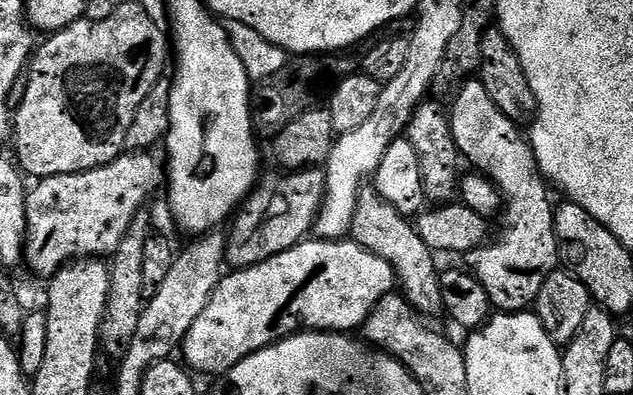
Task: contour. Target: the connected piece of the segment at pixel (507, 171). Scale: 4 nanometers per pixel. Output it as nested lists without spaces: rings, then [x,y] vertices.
[[[469,78],[459,87],[452,111],[450,107],[456,147],[479,174],[495,183],[506,204],[499,220],[501,239],[493,238],[483,247],[468,252],[466,267],[482,281],[482,289],[486,289],[486,297],[490,297],[497,312],[527,311],[535,304],[546,277],[561,266],[554,203],[548,200],[550,187],[540,173],[531,142],[520,139],[521,128],[490,101],[490,93],[486,93],[479,78]]]

